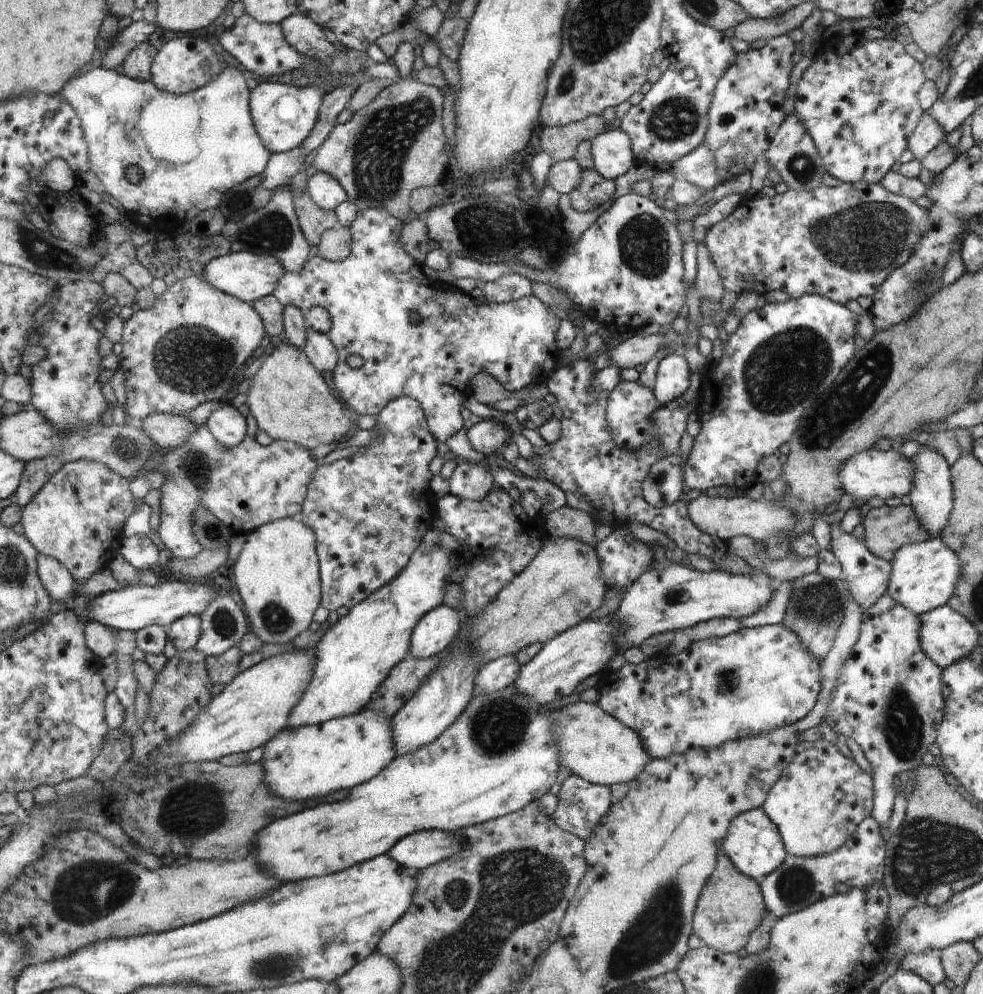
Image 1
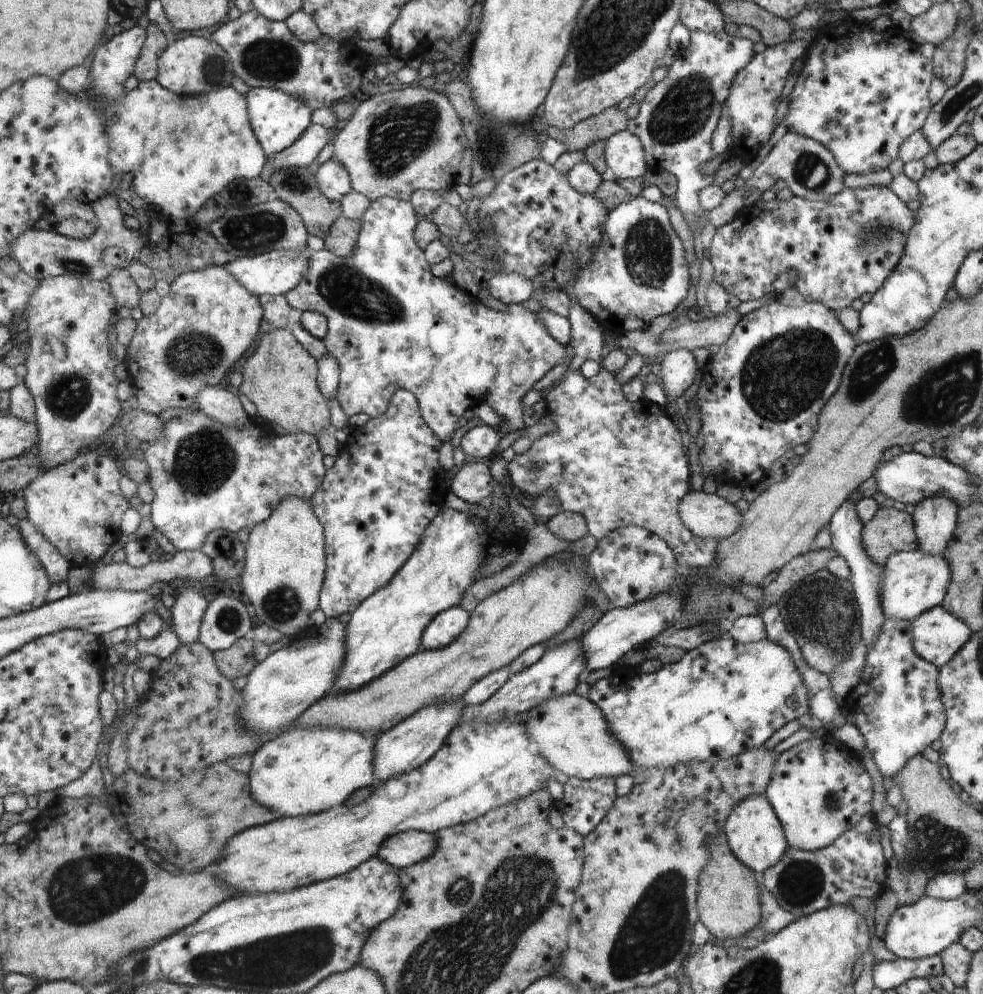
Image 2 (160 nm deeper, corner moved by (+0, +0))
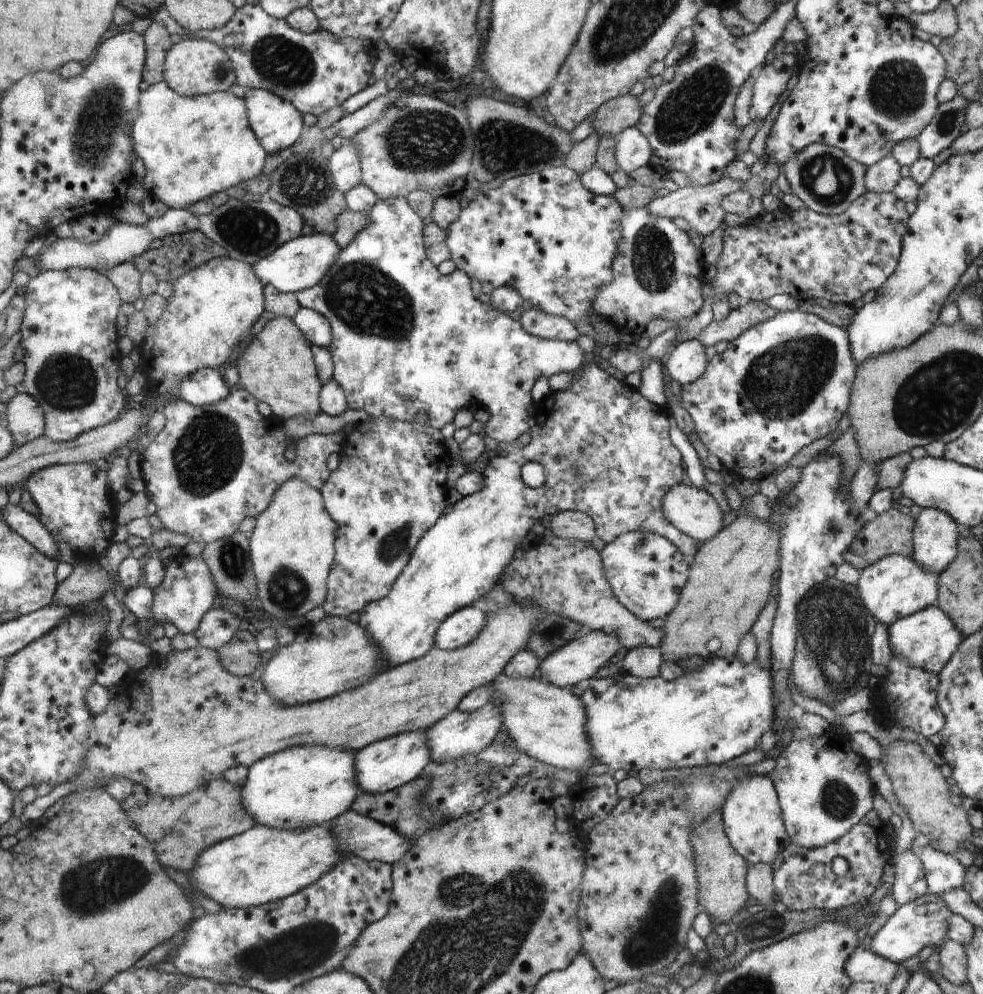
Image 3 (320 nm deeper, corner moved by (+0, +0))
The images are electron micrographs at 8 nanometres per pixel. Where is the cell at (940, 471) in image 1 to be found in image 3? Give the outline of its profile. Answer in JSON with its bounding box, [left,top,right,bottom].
[911,508,962,575]

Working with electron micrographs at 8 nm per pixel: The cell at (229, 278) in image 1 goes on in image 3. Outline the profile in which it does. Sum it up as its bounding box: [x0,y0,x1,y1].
[252,232,342,294]

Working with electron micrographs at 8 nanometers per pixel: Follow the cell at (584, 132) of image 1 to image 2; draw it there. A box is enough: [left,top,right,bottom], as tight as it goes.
[548,107,629,151]

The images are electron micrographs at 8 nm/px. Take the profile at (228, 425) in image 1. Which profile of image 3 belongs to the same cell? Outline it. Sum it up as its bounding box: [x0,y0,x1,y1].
[179,369,232,407]

